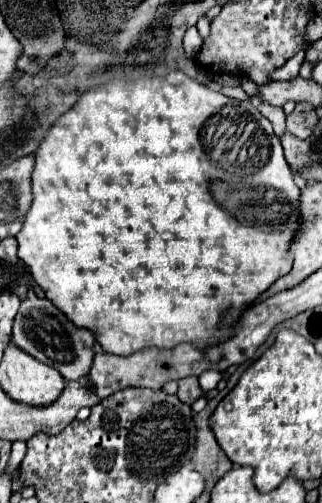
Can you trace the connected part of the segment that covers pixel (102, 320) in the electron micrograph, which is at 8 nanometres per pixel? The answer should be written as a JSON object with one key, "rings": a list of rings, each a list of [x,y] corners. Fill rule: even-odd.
{"rings":[[[174,70],[164,78],[140,78],[132,82],[116,80],[116,84],[108,84],[108,88],[86,92],[84,100],[80,100],[72,112],[60,116],[60,120],[56,120],[52,126],[52,132],[48,132],[48,136],[42,140],[36,152],[36,168],[32,172],[32,192],[32,208],[28,210],[24,228],[16,236],[18,256],[30,268],[34,282],[44,290],[46,298],[56,308],[60,308],[76,328],[90,330],[106,354],[130,356],[132,352],[148,348],[170,350],[184,342],[206,348],[228,340],[232,336],[232,324],[222,322],[226,322],[228,316],[236,316],[238,322],[242,314],[254,304],[252,300],[264,294],[280,276],[286,276],[292,268],[290,244],[300,228],[300,188],[294,184],[292,170],[284,160],[282,146],[272,130],[272,124],[256,110],[254,104],[234,102],[232,98],[214,92],[180,70]],[[202,126],[206,152],[200,143]]]}

